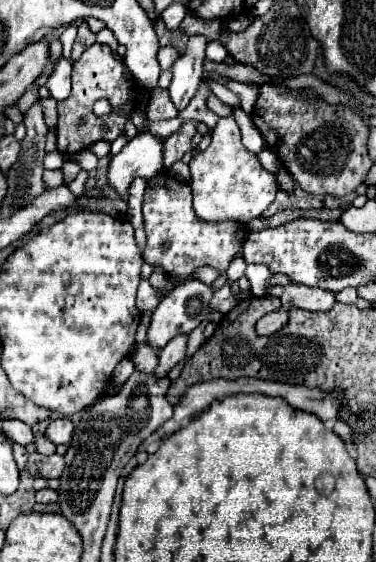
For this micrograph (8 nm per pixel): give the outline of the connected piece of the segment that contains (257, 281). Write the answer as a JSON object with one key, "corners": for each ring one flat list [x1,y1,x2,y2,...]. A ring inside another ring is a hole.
{"corners":[[247,265,245,275,247,275,250,291,253,291,253,295,255,295,255,297,263,297,263,293,267,291,267,281,273,277,273,275,267,271,267,265]]}

